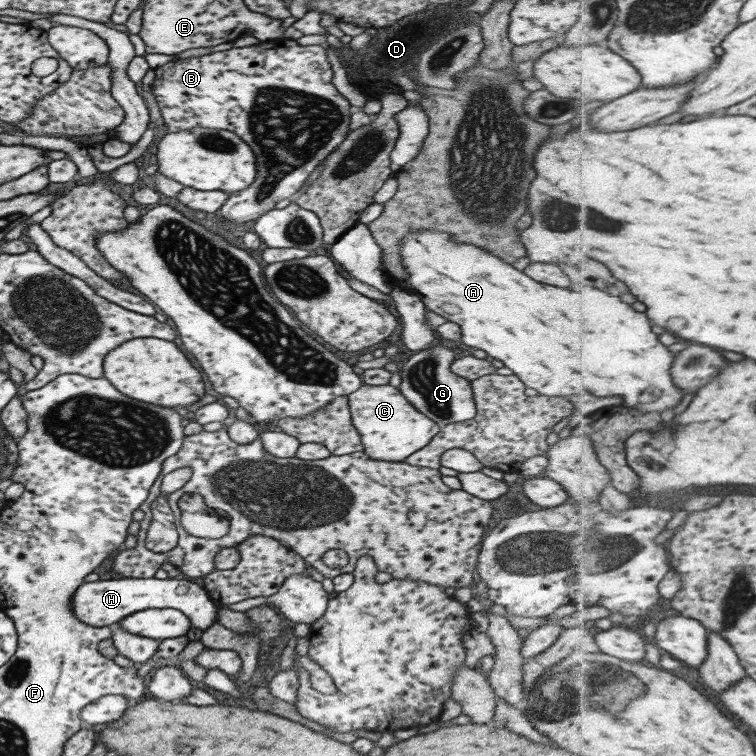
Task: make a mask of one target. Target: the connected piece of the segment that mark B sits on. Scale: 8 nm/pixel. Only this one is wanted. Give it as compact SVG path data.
M280 37L279 39L272 39L269 41L260 41L258 44L248 47L236 48L231 47L228 50L212 52L203 56L192 58L174 58L166 62L163 66L158 66L154 69L154 81L151 86L152 93L157 100L159 109L161 111L161 118L170 132L178 132L182 130L192 129L194 127L206 127L222 130L229 130L235 132L246 144L250 145L254 156L256 156L256 164L258 166L258 175L250 187L230 194L228 201L220 208L220 214L224 219L234 222L236 224L250 224L256 221L259 216L275 209L275 205L286 199L292 199L303 186L304 182L316 166L321 164L327 156L336 149L340 143L344 142L347 131L350 128L350 114L353 107L348 103L348 100L340 94L332 83L332 65L328 61L326 55L325 45L310 45L300 46L298 41Z

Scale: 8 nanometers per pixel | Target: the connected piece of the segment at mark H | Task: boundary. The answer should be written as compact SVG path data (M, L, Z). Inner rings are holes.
M103 576L98 581L84 582L78 586L72 598L72 609L79 621L91 627L111 627L124 620L126 616L148 610L148 608L174 608L181 610L195 628L206 630L214 624L218 604L212 600L209 592L188 579L155 577L109 579Z

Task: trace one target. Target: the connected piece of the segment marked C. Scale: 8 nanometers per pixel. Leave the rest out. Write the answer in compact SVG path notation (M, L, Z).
M389 383L376 386L363 384L347 397L352 424L362 436L363 451L370 460L404 462L408 456L424 448L441 429L430 417L418 412L402 392Z

